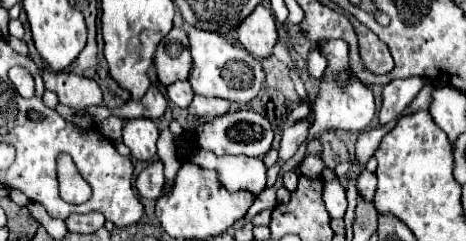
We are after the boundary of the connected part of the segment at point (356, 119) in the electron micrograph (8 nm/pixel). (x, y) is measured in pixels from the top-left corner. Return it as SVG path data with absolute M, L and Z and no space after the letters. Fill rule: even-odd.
M329 40L327 44L323 44L319 48L321 48L321 54L327 58L327 68L321 78L319 92L317 92L317 98L313 104L313 126L311 126L309 134L313 138L317 138L327 128L363 132L375 116L375 100L373 100L371 88L367 88L353 74L349 74L349 52L347 52L345 42Z

